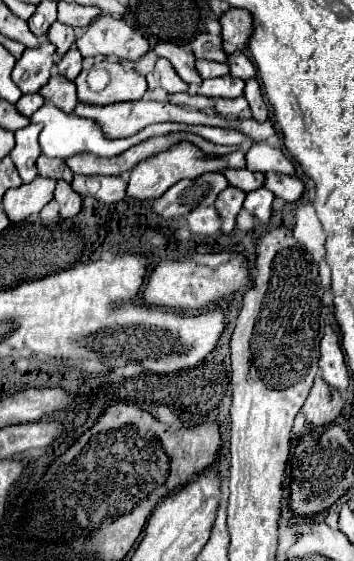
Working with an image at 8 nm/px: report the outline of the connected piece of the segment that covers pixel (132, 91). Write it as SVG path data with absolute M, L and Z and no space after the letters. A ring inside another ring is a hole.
M96 62L90 70L82 70L78 78L74 80L78 86L78 100L84 104L94 104L94 106L106 106L122 100L140 100L144 92L148 90L146 86L146 76L124 68L120 62ZM100 70L108 72L108 84L102 90L94 90L88 82L88 76L94 74L92 78L100 76Z

